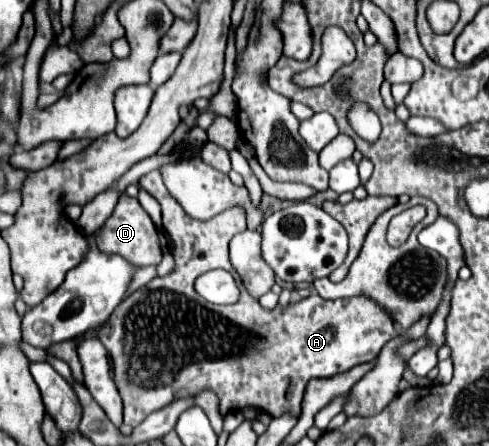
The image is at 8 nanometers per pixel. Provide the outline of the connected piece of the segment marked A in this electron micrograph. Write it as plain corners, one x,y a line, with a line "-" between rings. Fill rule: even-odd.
153,170
139,180
139,186
149,192
161,204
162,226
171,240
175,270
163,278
153,278
147,286
133,292
125,298
113,316
101,328
101,342
109,350
113,360
115,384
123,398
123,422
129,426
141,424
151,412
167,406
171,400
193,394
195,390
213,390
221,400
221,414
229,410
239,410
245,406
255,406
271,416
291,414
297,418
301,414
301,400
309,380
313,378
331,378
341,372
351,370
357,364
369,362
379,356
381,348
397,334
393,328
391,316
375,306
367,296
343,298
343,300
323,300
313,294
301,302
291,302
285,308
275,306
273,310
263,308
239,280
241,300
231,306
217,306
203,300
195,290
193,282
197,276
205,274
207,268
225,268
227,272
237,274
229,262
229,240
245,230
245,210
231,206
225,212
209,218
195,220
187,216
181,204
169,194
163,184
161,170

